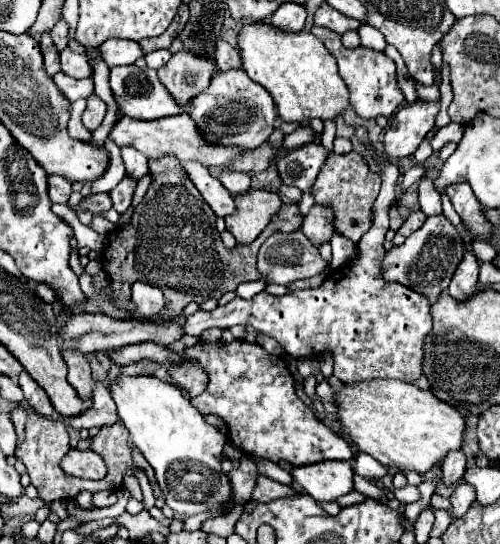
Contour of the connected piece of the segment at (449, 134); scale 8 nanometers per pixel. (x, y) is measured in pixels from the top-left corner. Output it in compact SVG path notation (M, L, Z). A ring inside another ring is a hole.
M451 122L438 130L431 141L433 151L439 151L446 143L454 141L459 143L464 134L463 125Z

